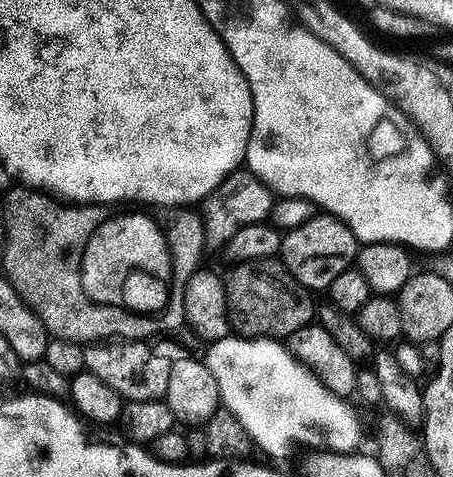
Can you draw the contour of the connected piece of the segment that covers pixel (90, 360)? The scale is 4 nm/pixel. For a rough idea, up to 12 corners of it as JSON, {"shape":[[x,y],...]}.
{"shape":[[141,340],[83,349],[123,401],[162,400],[172,357]]}

